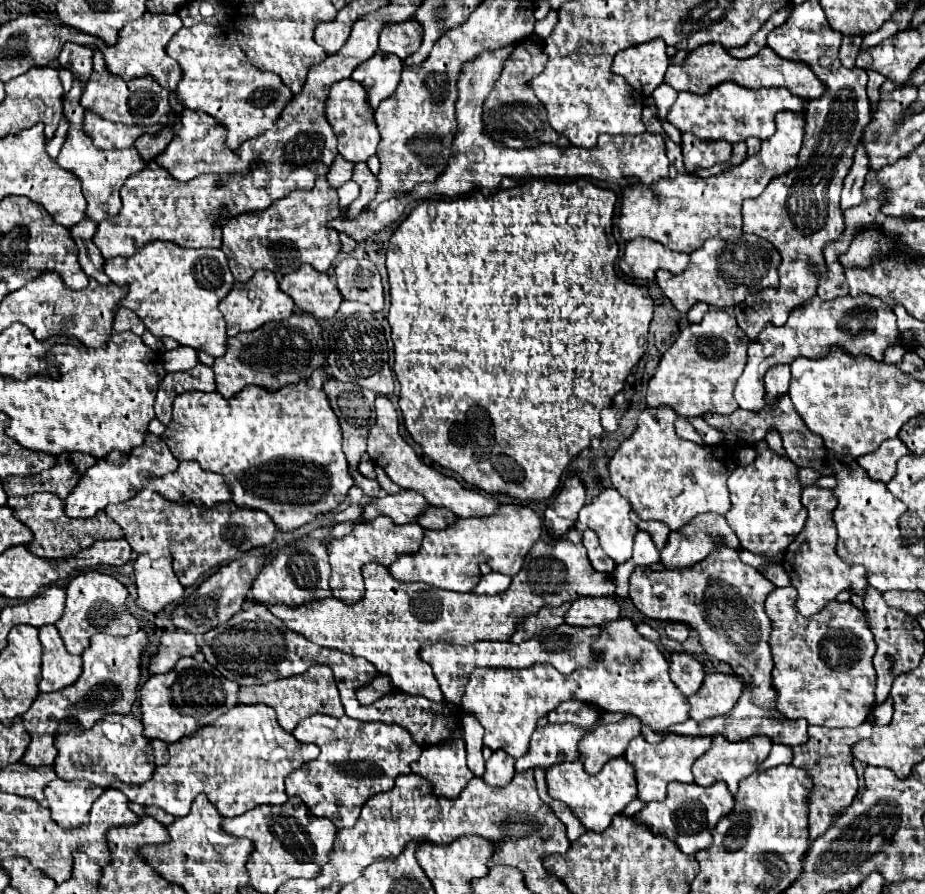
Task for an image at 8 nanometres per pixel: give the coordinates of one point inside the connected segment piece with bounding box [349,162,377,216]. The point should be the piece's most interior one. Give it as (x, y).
(362, 175)

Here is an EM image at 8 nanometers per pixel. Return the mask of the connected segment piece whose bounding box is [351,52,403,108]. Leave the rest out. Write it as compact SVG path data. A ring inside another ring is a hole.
M375 54L371 60L365 60L359 64L359 68L353 72L353 80L361 82L367 92L369 92L369 104L373 108L379 106L381 100L385 100L389 94L395 92L399 84L399 74L401 74L401 60L397 56L389 54Z

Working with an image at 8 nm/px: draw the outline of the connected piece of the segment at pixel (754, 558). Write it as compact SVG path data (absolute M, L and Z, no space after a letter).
M741 548L739 550L739 556L741 556L741 560L745 562L745 564L749 564L749 566L753 566L753 568L763 568L763 566L769 566L769 560L765 560L765 556L757 556L757 554L753 554L753 552L745 552L745 548Z

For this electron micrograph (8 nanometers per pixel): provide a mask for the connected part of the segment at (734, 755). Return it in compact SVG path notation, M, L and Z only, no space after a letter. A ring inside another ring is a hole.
M713 736L713 744L711 750L707 754L703 754L695 764L693 764L693 776L695 776L695 784L699 786L709 786L717 780L723 780L731 794L737 792L739 782L753 774L758 766L765 760L772 748L772 741L766 736L753 736L747 740L731 742L723 736Z

